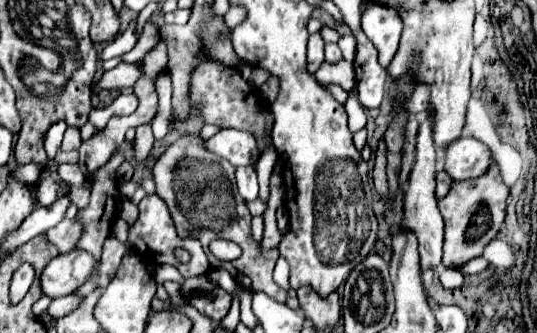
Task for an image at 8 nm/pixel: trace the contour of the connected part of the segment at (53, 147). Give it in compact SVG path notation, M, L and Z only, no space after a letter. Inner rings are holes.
M57 121L57 123L53 123L53 127L47 131L45 151L47 151L47 161L49 161L47 169L49 169L49 171L57 171L57 167L59 167L59 165L55 165L55 155L57 155L57 149L59 149L61 141L63 141L65 129L67 129L67 123L65 123L65 121Z

